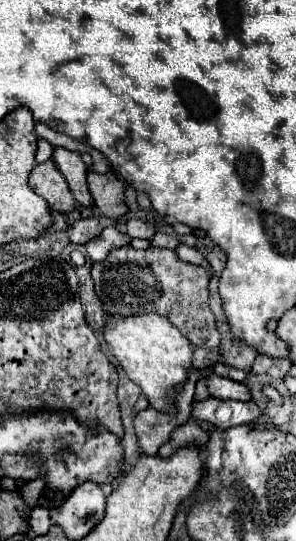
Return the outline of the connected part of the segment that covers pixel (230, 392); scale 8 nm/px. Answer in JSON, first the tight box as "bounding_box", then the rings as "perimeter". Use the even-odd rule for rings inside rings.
{"bounding_box":[206,375,250,401],"perimeter":[[[210,375],[206,379],[206,389],[210,397],[216,399],[234,399],[234,401],[250,401],[250,391],[232,379],[226,377],[218,377],[218,375]]]}

